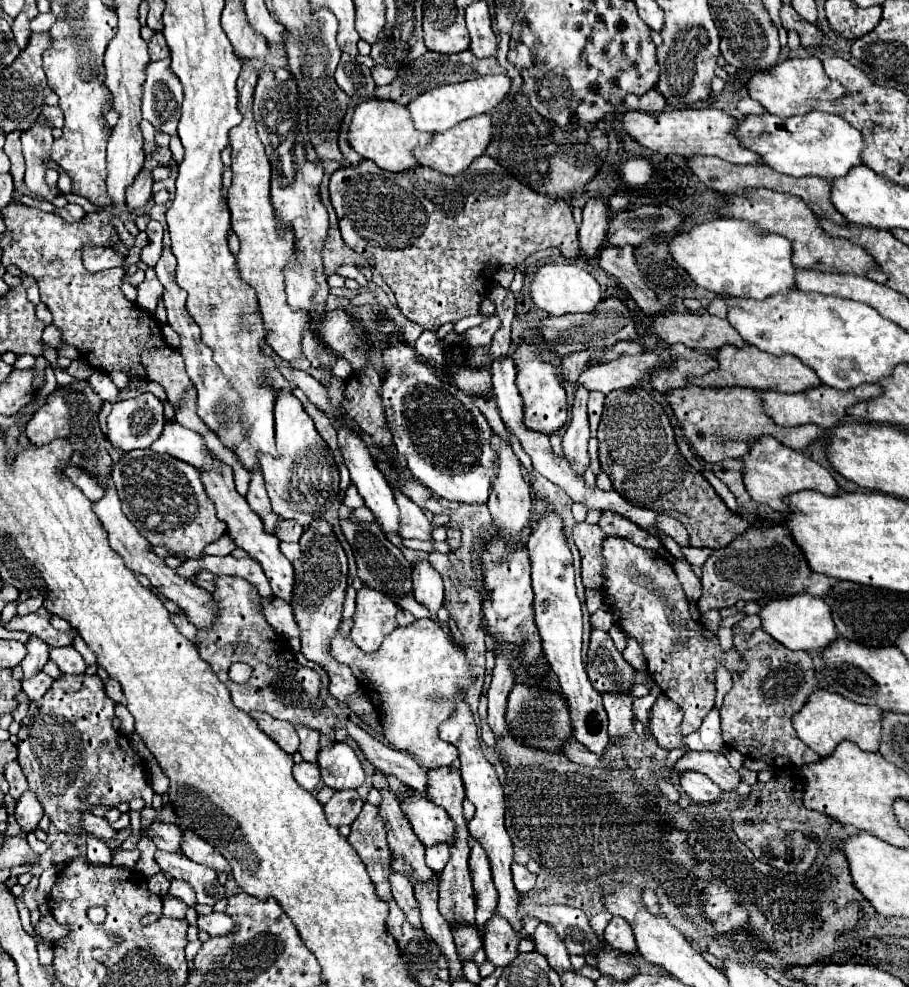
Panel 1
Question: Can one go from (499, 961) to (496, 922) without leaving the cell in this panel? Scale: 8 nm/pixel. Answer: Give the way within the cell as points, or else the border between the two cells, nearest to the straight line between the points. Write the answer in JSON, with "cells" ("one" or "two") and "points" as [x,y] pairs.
{"cells":"one","points":[[501,943],[508,936]]}

